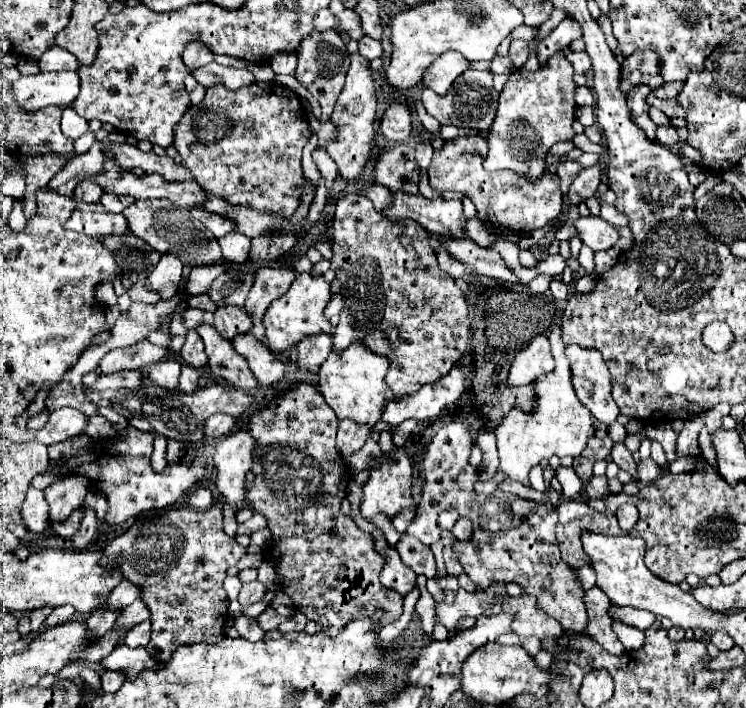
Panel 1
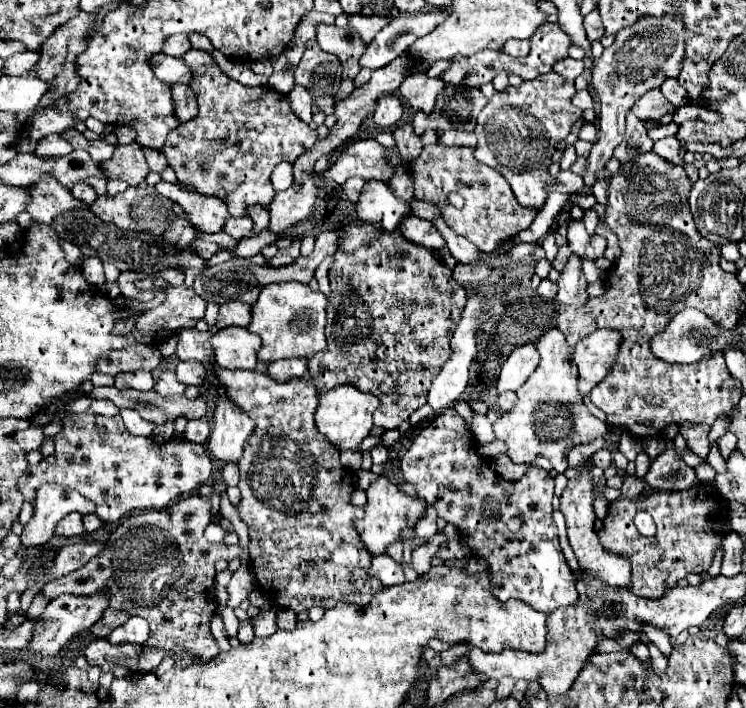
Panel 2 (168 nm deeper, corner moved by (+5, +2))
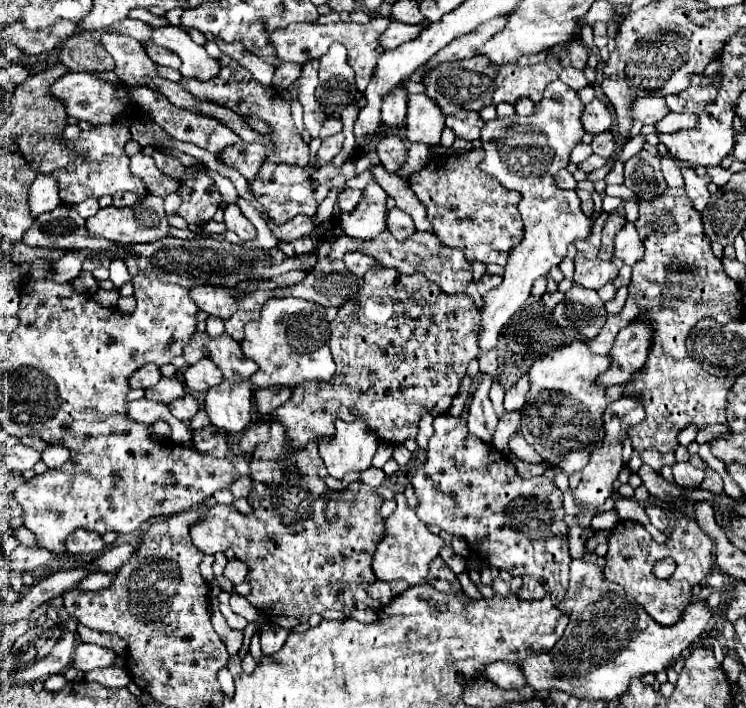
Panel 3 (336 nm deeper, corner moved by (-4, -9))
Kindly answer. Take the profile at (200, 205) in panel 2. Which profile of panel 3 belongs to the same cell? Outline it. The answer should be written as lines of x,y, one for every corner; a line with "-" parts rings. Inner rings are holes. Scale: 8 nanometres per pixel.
228,205
228,209
224,211
224,223
226,229
234,231
242,241
250,241
256,237
254,225
242,215
242,211
236,205

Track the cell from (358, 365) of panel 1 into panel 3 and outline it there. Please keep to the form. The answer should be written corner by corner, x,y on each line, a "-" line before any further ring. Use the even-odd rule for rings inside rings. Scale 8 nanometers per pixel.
336,421
336,437
328,443
320,443
318,449
328,475
342,479
346,473
366,471
372,465
378,439
374,433
368,433
366,423
362,421

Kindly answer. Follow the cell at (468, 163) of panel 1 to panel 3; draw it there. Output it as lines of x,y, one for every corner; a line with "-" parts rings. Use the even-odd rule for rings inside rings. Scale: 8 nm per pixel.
482,147
460,155
434,157
424,169
414,173
408,183
418,201
426,207
426,217
444,245
462,249
468,261
504,265
508,251
524,237
524,225
518,213
520,193
502,187
492,175
482,173
478,169
482,159

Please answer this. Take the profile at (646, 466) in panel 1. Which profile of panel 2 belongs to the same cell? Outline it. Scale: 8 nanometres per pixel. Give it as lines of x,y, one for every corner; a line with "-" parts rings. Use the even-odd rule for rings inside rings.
673,450
661,452
651,462
643,480
649,488
661,492
677,492
699,484
699,480
695,478
695,470
687,466

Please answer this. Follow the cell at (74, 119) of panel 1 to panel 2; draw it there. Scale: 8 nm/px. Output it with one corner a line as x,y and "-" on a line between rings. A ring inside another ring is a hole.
47,134
45,138
41,138
37,142
37,150
35,150
39,156
65,156
69,152
73,152
71,144
67,144
67,140
61,136
61,134

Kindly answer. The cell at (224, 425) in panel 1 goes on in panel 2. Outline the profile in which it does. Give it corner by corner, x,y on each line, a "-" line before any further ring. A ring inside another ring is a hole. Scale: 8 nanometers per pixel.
199,418
199,420
191,420
191,422
187,422
185,438
187,438
189,442
205,444
209,432
211,432
211,422
209,422
209,418

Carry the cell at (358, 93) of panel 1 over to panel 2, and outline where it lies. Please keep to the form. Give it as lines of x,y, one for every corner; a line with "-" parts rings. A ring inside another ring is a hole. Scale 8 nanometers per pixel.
319,24
317,26
317,42
323,50
329,50
331,54
335,54
343,64
343,80
341,80
341,88
339,88
335,98
343,98
343,96
351,94
353,92
353,80
361,70
359,68
359,56
365,50
363,40
349,26
337,28
335,24
333,26

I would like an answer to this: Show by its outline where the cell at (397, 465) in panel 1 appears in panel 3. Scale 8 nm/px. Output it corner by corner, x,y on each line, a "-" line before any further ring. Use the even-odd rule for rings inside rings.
402,493
396,495
396,503
398,507
386,519
386,533
374,553
372,569
376,579
380,581
406,581
410,585
420,585
426,583
430,561
438,557
440,549
444,547
444,541
426,529
426,523
416,517
414,509
408,507
406,497

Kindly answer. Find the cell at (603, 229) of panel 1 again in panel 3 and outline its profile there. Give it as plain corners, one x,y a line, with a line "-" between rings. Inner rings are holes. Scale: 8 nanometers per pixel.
576,255
574,261
574,281
588,289
600,289
606,283
614,281
618,275
618,269
612,261
602,259
586,259
584,255

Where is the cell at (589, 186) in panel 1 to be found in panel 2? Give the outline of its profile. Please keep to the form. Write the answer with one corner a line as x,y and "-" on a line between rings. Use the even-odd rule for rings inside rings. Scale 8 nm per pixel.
645,16
635,26
623,28
615,36
615,44
605,48
603,56
593,66
593,88
601,98
599,112
599,140
593,144
587,158
585,174
597,174
605,168
605,162
613,156
615,146
621,144
625,134
627,110
647,92
659,88
663,80
679,76
685,54
683,44
683,22
679,16

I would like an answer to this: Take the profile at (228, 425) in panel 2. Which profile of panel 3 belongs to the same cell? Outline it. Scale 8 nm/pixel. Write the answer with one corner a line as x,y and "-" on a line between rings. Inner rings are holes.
222,379
220,385
212,387
204,399
206,413
216,429
238,433
252,423
252,385
248,381
228,383

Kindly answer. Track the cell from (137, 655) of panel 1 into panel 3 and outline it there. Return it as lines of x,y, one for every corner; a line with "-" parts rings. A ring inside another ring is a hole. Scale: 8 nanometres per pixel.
78,643
72,657
72,667
86,673
96,667
112,667
114,659
116,655
110,649
104,649
92,643

